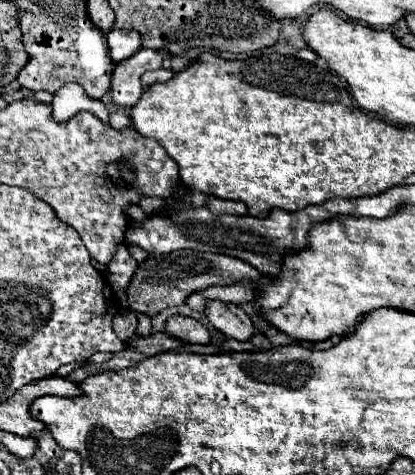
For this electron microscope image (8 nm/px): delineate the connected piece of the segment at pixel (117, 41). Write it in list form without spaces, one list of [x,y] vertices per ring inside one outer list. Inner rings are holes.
[[[111,30],[105,36],[107,36],[107,46],[109,46],[109,56],[113,58],[113,62],[121,62],[133,56],[141,48],[141,36],[137,32]]]

